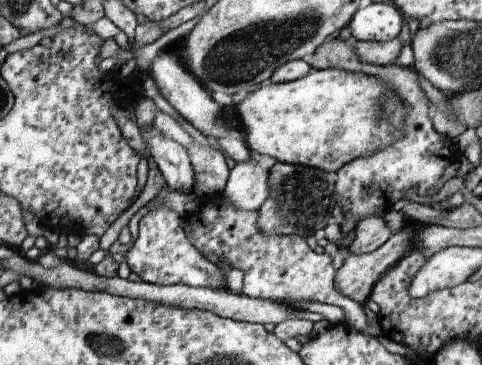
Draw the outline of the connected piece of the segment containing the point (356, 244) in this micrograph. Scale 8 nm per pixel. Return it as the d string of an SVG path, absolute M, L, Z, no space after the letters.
M382 215L360 219L355 224L354 231L355 236L348 249L357 255L376 250L392 236L392 232L386 225Z

